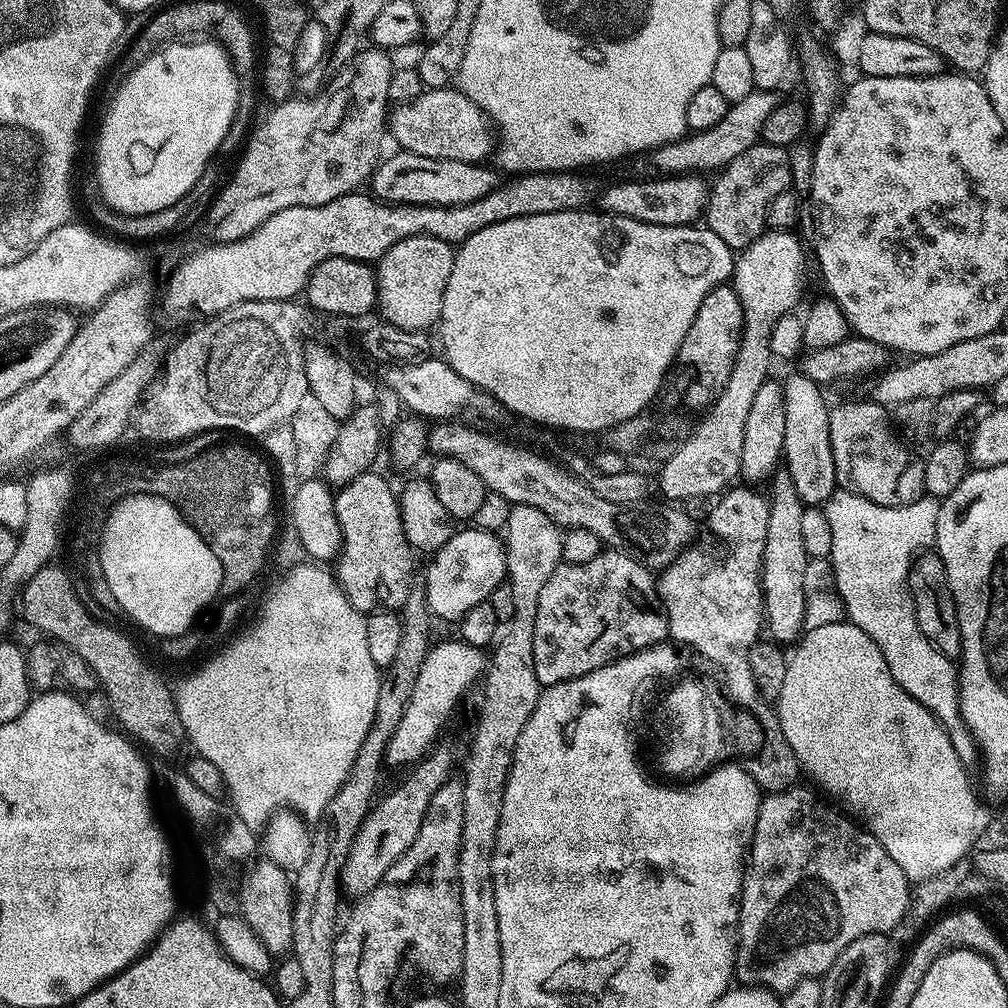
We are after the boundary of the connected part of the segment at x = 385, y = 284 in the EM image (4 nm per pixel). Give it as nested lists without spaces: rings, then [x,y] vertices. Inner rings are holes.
[[[429,236],[406,238],[390,250],[375,265],[376,304],[383,319],[402,330],[423,332],[431,329],[442,314],[442,298],[450,270],[454,266],[453,245]]]

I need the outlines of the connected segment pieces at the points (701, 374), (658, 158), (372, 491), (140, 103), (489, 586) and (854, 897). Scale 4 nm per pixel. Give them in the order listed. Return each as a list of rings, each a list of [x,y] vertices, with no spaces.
[[[722,283],[710,290],[706,298],[702,298],[702,306],[698,306],[698,314],[694,314],[694,322],[690,330],[686,330],[686,338],[682,338],[678,357],[679,363],[692,364],[696,371],[696,377],[688,388],[688,400],[694,407],[711,405],[726,386],[734,358],[738,354],[743,329],[744,315],[735,288]]]
[[[753,90],[746,94],[738,102],[728,105],[726,115],[718,126],[710,126],[710,130],[692,132],[683,138],[664,144],[661,148],[651,153],[650,159],[656,168],[661,168],[664,174],[709,174],[725,168],[731,160],[738,158],[750,146],[754,146],[760,140],[762,126],[766,126],[766,118],[776,109],[778,103],[777,93],[772,90]]]
[[[369,470],[354,478],[354,482],[343,485],[334,499],[344,538],[337,568],[334,568],[340,589],[349,602],[365,614],[403,609],[406,598],[414,591],[412,571],[416,564],[412,561],[414,549],[402,526],[397,489],[392,489],[376,470]]]
[[[215,42],[167,44],[131,71],[100,120],[100,133],[96,136],[96,188],[104,199],[101,201],[113,212],[139,218],[174,206],[203,178],[212,155],[221,151],[226,134],[237,119],[240,84],[224,49]]]
[[[464,526],[461,530],[453,531],[452,536],[438,551],[431,553],[428,569],[424,572],[424,585],[422,591],[424,599],[428,602],[428,611],[433,617],[440,620],[452,620],[459,622],[466,614],[466,610],[471,610],[478,606],[478,602],[486,602],[492,599],[494,590],[498,590],[500,584],[505,583],[508,575],[506,566],[506,554],[504,553],[503,539],[495,532],[487,532],[475,526]]]
[[[797,786],[785,792],[765,795],[760,801],[758,822],[754,826],[754,838],[750,849],[750,863],[747,865],[744,885],[740,891],[740,926],[736,942],[734,976],[741,985],[771,988],[773,992],[783,994],[802,980],[823,977],[838,958],[838,954],[842,954],[842,950],[846,950],[846,946],[850,946],[850,942],[875,932],[891,933],[892,929],[902,922],[902,918],[908,910],[910,881],[906,874],[902,874],[902,866],[898,866],[898,862],[894,862],[894,858],[890,858],[890,854],[886,854],[882,842],[878,842],[878,838],[874,838],[867,827],[860,825],[859,828],[858,825],[851,824],[851,822],[856,822],[849,819],[847,815],[839,816],[835,812],[835,810],[837,811],[835,807],[827,808],[823,804],[825,801],[815,791],[812,792],[807,792],[803,786]]]

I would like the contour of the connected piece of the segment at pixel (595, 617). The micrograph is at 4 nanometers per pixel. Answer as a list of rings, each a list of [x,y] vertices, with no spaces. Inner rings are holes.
[[[602,550],[581,564],[561,562],[554,574],[550,574],[546,586],[542,586],[534,630],[534,674],[538,674],[542,686],[590,674],[632,652],[653,648],[669,639],[668,616],[660,602],[660,589],[653,569],[624,550]]]

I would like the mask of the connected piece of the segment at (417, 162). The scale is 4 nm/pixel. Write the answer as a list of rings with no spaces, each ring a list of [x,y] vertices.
[[[396,150],[389,160],[384,158],[377,163],[370,177],[371,191],[375,199],[390,204],[438,204],[448,208],[482,198],[501,183],[501,173],[495,167],[484,166],[480,162],[467,164],[461,160],[426,158],[422,154]]]

